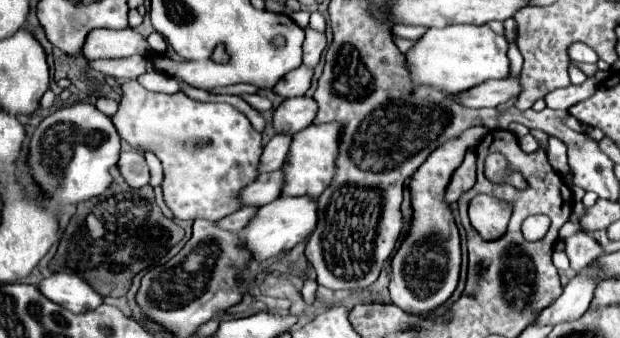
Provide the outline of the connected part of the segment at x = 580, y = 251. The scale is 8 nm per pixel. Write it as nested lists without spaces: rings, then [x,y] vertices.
[[[581,228],[577,234],[573,234],[565,240],[565,252],[571,260],[571,268],[575,272],[581,272],[595,258],[599,258],[603,254],[603,246],[587,230]]]

